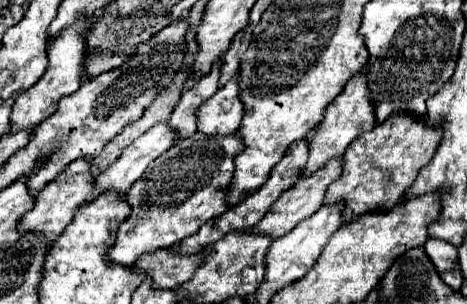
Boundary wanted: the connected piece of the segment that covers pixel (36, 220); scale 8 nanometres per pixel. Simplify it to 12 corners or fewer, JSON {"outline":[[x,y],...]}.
{"outline":[[71,162],[43,190],[19,232],[57,240],[95,198],[95,172]]}

